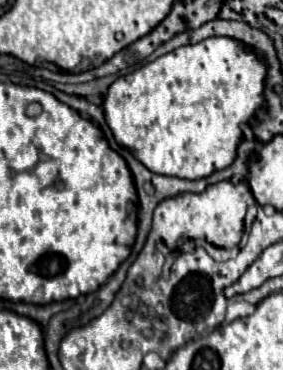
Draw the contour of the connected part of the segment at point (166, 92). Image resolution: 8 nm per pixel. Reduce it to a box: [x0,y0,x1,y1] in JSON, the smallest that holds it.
[103,36,267,180]

